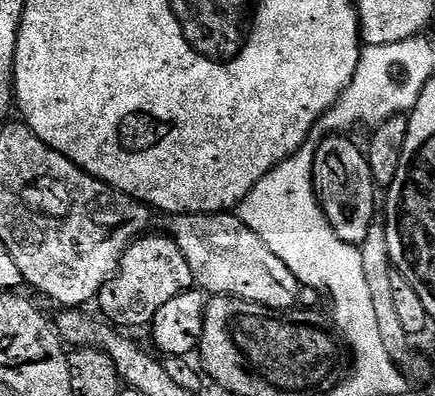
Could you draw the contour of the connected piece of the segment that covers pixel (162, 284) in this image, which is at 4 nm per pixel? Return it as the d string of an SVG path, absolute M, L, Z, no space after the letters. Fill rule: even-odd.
M168 235L152 236L138 237L132 242L120 260L120 266L116 268L115 277L111 277L100 289L98 306L100 305L101 311L105 313L103 316L113 326L151 326L154 315L158 315L158 310L169 299L174 299L174 295L182 295L186 290L193 288L190 263L186 263L178 243Z

